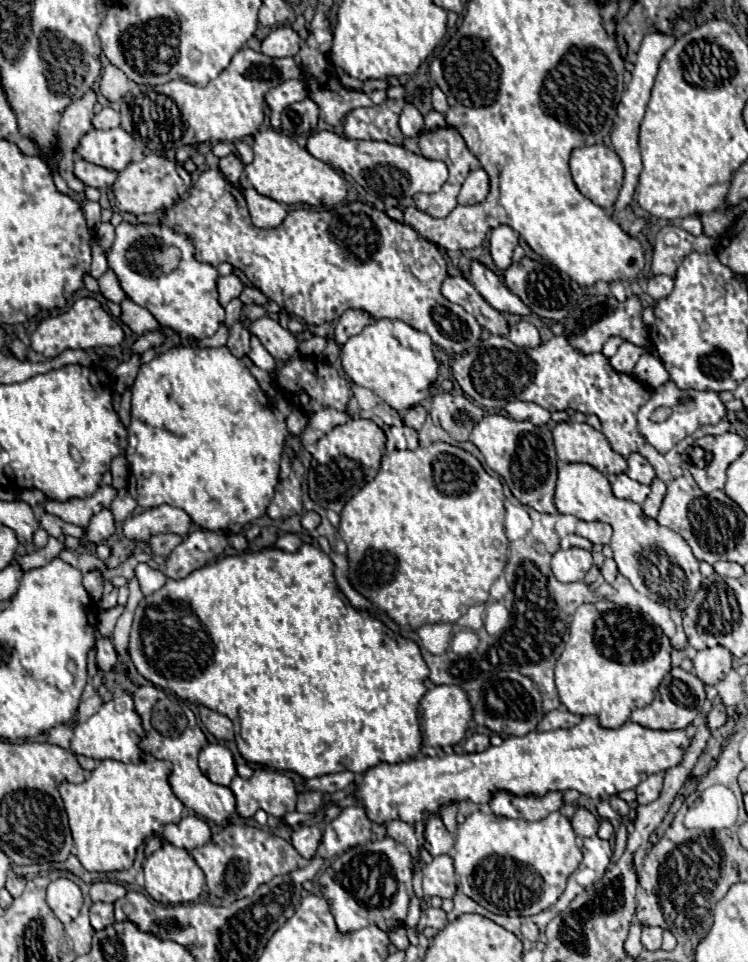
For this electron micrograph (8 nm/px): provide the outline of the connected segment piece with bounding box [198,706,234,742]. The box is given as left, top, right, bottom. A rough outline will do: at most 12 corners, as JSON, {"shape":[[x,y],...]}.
{"shape":[[198,708],[200,720],[216,740],[234,740],[232,722],[210,708]]}

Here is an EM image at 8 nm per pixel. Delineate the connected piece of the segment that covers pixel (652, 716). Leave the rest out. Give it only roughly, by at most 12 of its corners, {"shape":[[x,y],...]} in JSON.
{"shape":[[672,668],[652,704],[632,722],[678,730],[694,722],[706,700],[698,676]]}

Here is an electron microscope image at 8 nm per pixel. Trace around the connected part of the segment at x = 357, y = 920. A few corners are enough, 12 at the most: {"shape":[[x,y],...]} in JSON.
{"shape":[[392,838],[332,858],[318,882],[342,932],[404,926],[412,858]]}

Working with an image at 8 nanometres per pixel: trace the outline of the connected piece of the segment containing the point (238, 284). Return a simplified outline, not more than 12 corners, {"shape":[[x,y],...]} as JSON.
{"shape":[[236,274],[218,278],[218,302],[238,298],[244,284]]}

